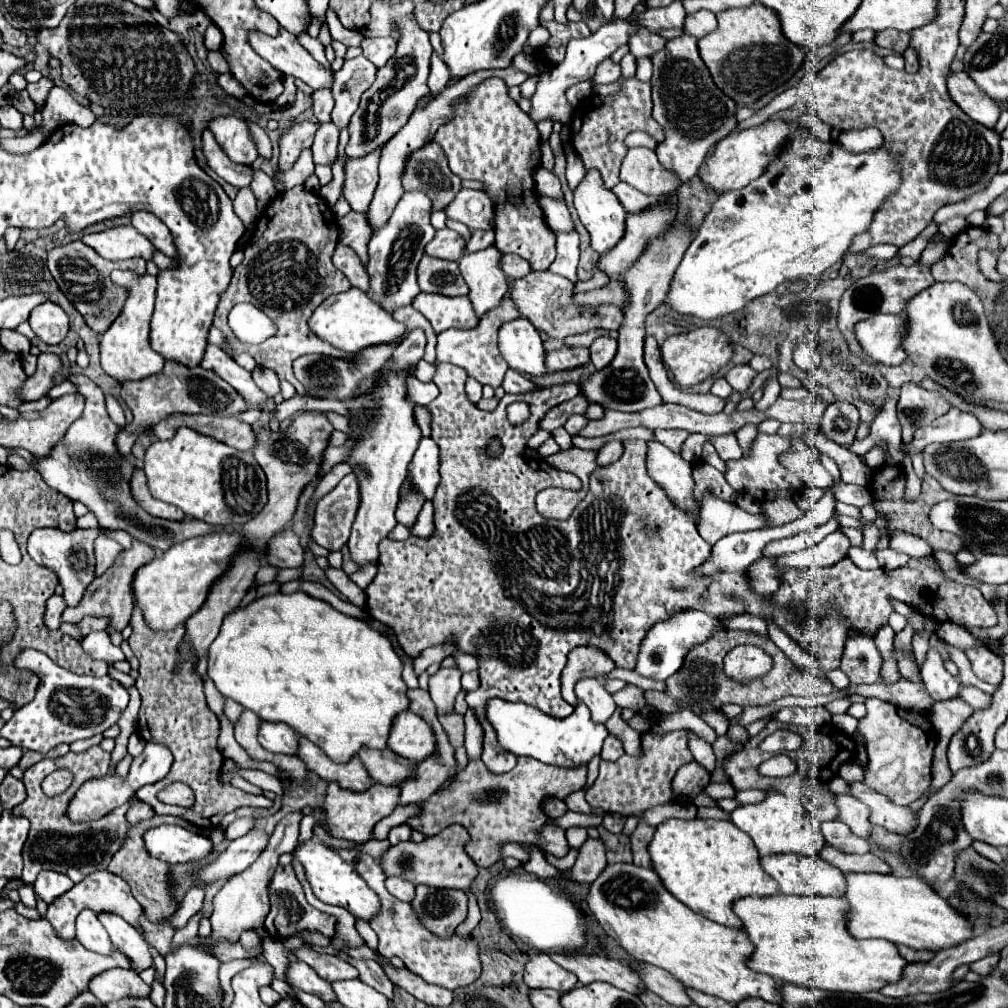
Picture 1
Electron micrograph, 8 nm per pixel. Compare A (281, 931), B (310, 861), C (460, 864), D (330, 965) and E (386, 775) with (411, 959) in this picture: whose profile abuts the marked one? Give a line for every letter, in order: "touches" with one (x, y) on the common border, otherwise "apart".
A: apart
B: touches (364, 882)
C: touches (380, 867)
D: apart
E: apart

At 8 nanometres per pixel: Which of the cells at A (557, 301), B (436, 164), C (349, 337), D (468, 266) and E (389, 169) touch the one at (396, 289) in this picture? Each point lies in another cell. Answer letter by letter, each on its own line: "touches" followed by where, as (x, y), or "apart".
A: apart
B: touches (422, 192)
C: touches (377, 303)
D: apart
E: touches (390, 215)

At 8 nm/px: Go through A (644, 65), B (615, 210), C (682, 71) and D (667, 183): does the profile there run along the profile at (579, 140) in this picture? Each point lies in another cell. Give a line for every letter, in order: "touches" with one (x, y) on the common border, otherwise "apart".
A: touches (641, 80)
B: touches (601, 177)
C: touches (652, 115)
D: touches (621, 164)

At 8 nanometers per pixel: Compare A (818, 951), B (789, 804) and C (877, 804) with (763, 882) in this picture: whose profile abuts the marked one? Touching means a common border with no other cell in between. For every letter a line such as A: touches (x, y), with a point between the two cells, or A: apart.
A: touches (746, 896)
B: touches (747, 835)
C: apart

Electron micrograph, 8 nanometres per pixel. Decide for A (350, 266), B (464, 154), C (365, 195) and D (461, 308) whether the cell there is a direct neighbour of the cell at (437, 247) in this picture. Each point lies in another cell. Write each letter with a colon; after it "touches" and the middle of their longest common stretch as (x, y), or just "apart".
A: apart
B: apart
C: apart
D: apart

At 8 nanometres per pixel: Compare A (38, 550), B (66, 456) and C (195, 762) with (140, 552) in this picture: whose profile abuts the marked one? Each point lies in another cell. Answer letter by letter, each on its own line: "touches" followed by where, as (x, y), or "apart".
A: touches (83, 593)
B: touches (146, 544)
C: touches (130, 615)

